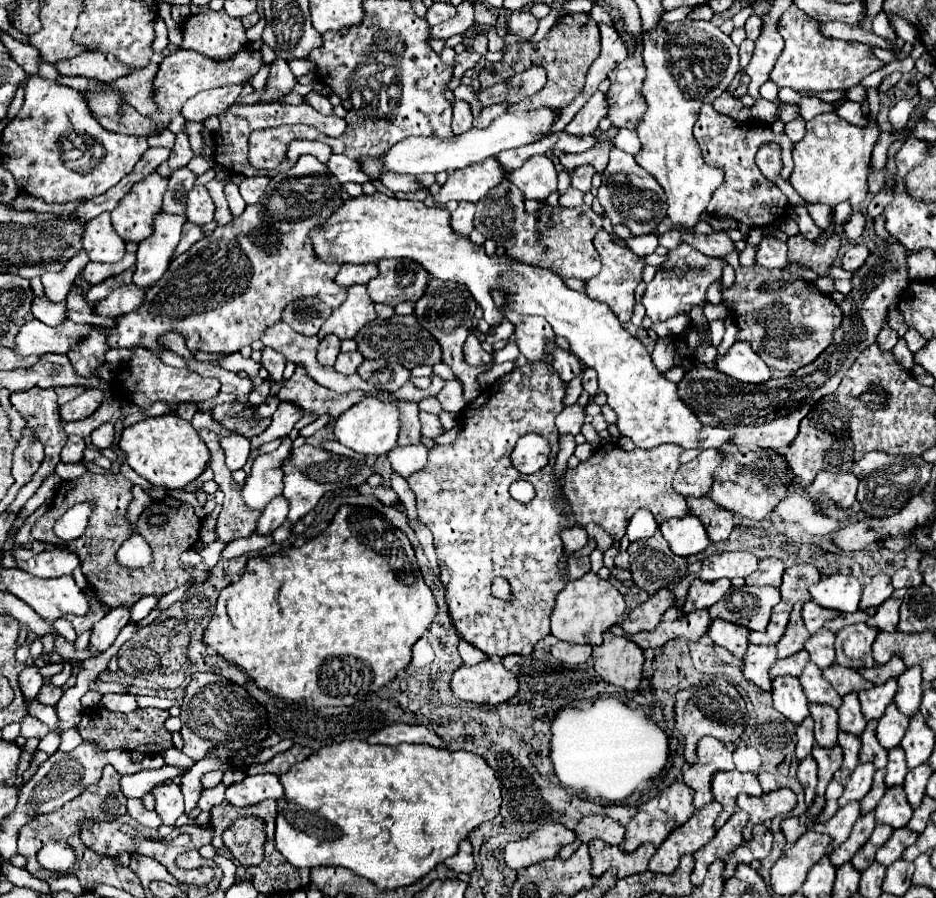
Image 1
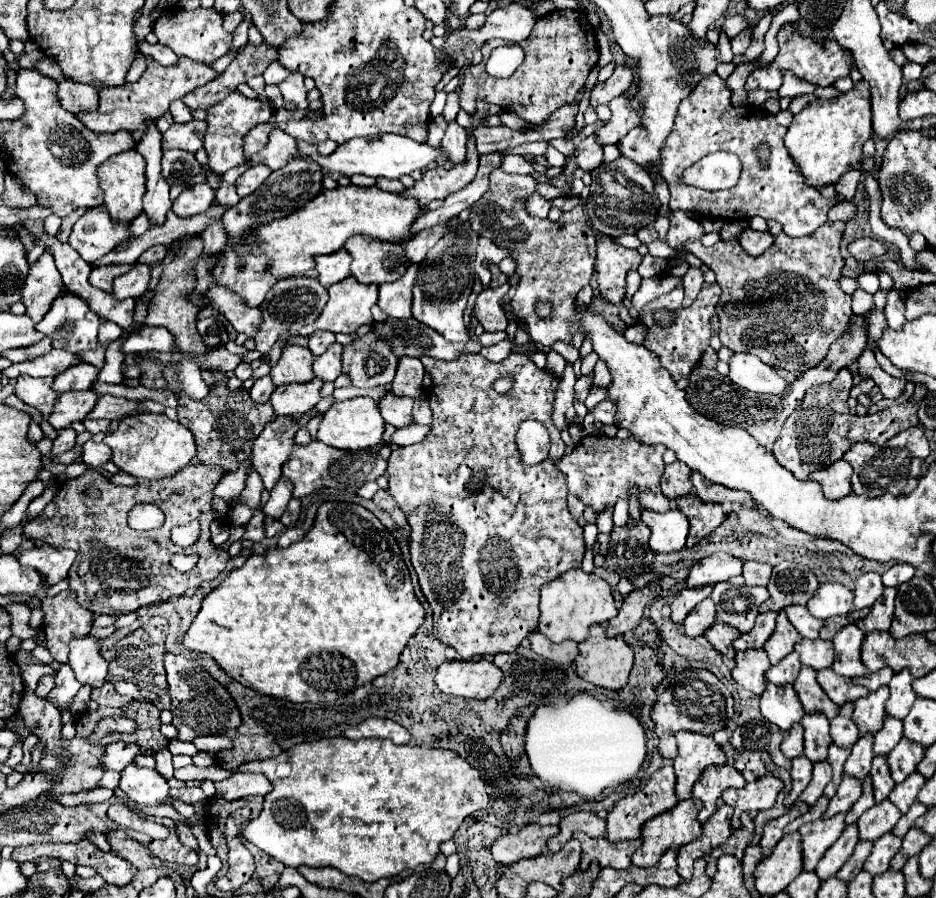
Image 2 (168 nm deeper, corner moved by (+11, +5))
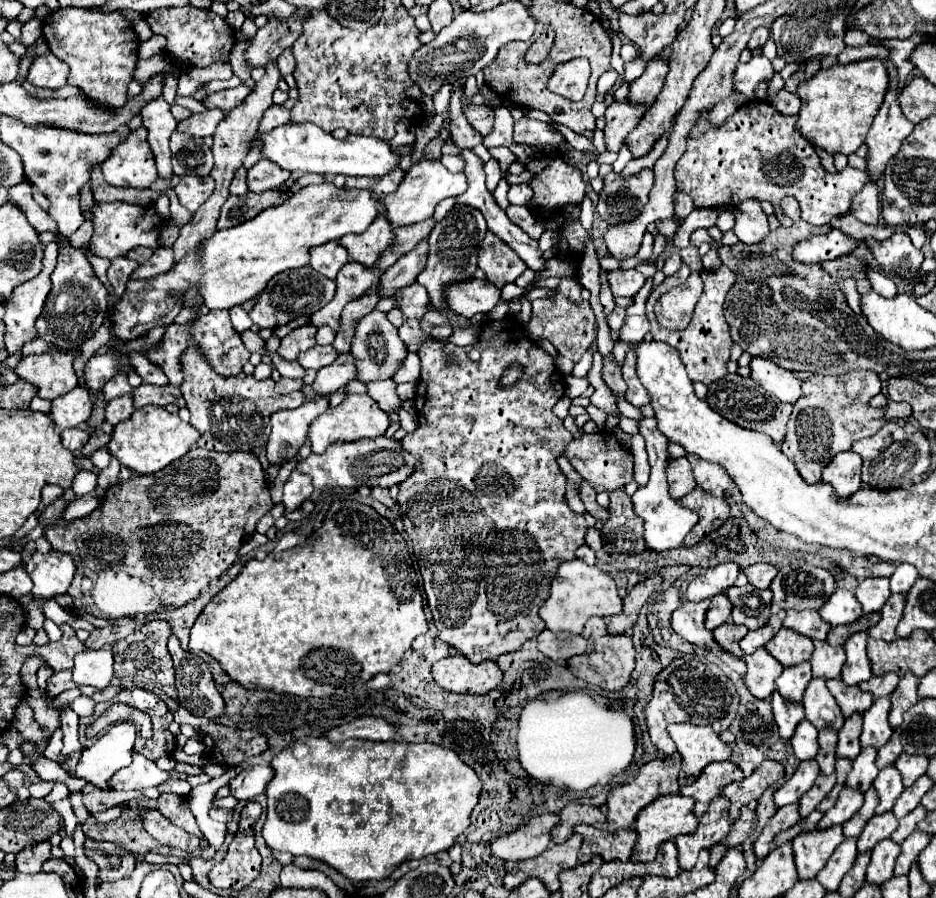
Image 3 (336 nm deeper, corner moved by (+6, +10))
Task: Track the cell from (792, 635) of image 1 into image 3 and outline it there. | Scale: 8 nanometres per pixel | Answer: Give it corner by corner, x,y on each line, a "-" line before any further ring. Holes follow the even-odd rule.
780,629
776,633
776,637
770,639
764,647
784,667
794,667
794,665
810,661
812,651
814,651
812,639
808,639
808,637
800,635
800,633
788,631
788,629

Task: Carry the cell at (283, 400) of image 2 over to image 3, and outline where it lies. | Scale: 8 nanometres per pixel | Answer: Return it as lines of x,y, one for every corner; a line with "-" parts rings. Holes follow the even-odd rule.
338,355
336,361
328,367
322,367
316,375
316,381
314,381
314,389
318,395
326,397
330,393
334,393
338,387
350,383
356,379
356,365
354,365
354,359
352,355

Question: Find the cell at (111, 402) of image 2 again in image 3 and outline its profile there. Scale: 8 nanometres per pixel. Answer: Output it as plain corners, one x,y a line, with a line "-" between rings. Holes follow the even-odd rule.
142,383
140,387
136,387
136,389
132,391
132,395
134,395
134,407
136,407
136,409
140,409
140,407
144,407
144,405
166,407
168,403
178,405
180,409
186,407
180,389
178,389
178,387
172,387
172,385
156,387
156,385
146,385
146,383

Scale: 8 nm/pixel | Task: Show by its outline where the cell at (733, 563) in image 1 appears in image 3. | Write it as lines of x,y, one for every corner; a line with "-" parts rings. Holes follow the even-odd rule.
720,563
716,567
710,567
688,585
686,599
696,603
704,599
712,599
714,595
724,593
728,587
732,587
738,575
740,575
740,567
736,563

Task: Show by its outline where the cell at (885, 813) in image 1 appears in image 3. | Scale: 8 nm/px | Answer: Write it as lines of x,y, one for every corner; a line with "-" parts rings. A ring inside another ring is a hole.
892,811
884,813
884,815
874,815
874,817
866,823
862,835
858,837
858,853
866,853
866,851
870,851
878,841
888,839
888,837
896,831
896,827
898,827
898,819
892,815

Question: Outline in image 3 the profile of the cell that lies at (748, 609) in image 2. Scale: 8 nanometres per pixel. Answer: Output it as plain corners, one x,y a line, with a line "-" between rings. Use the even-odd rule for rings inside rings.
752,585
744,587
730,587
728,597
734,605
732,619
736,625
744,625
748,629
760,629
770,619
770,603
772,591
770,589
756,589

